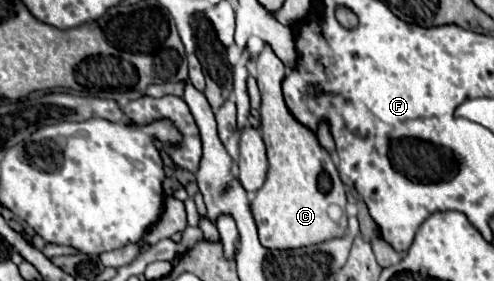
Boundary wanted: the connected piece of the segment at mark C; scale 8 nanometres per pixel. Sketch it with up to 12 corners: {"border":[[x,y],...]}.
{"border":[[258,57],[268,177],[250,203],[260,243],[344,237],[332,155],[282,99],[284,63]]}

